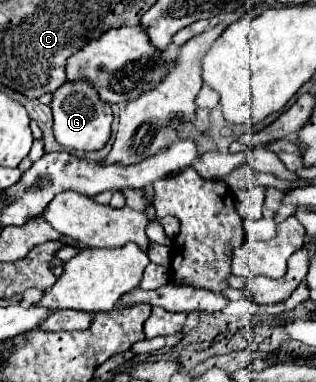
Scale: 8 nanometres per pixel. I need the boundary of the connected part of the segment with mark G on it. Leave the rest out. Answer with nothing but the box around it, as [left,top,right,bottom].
[51,79,113,151]

